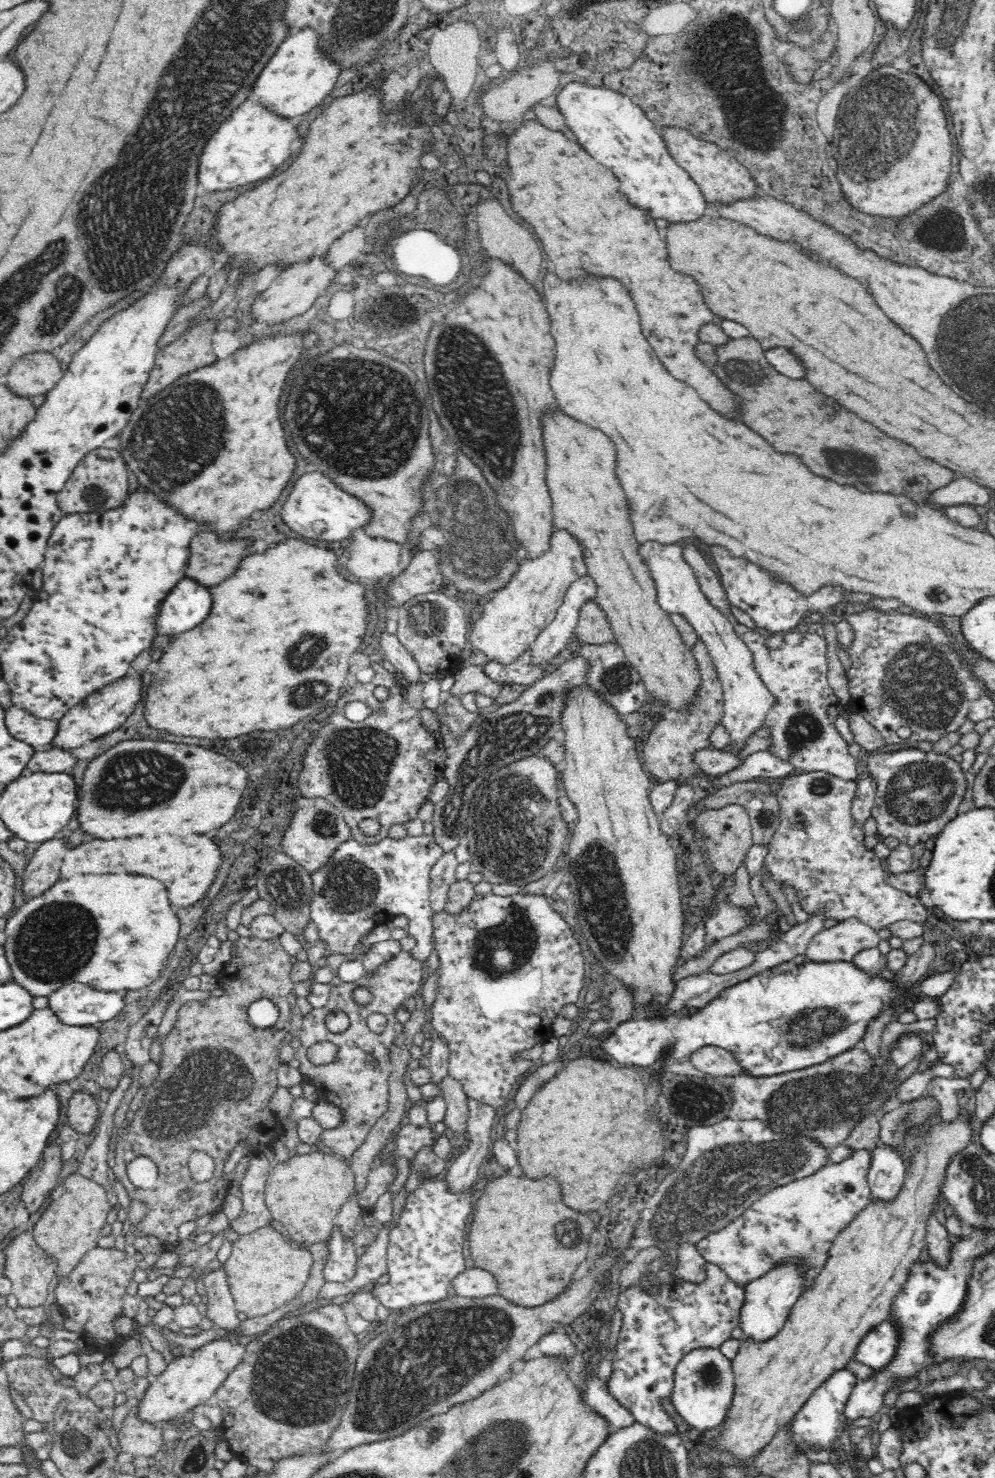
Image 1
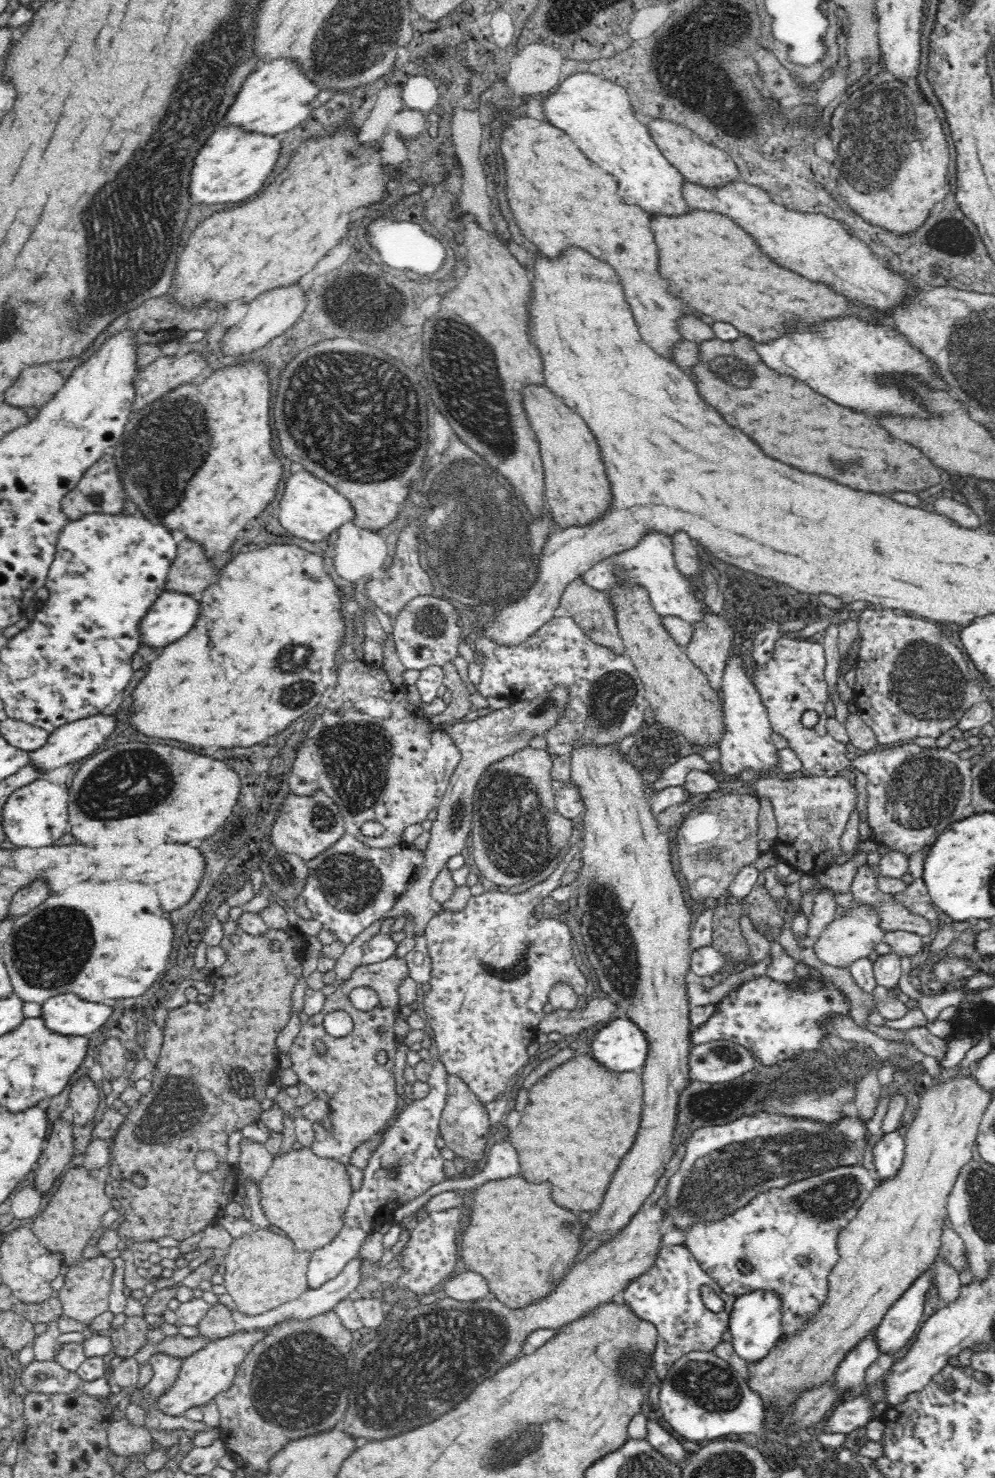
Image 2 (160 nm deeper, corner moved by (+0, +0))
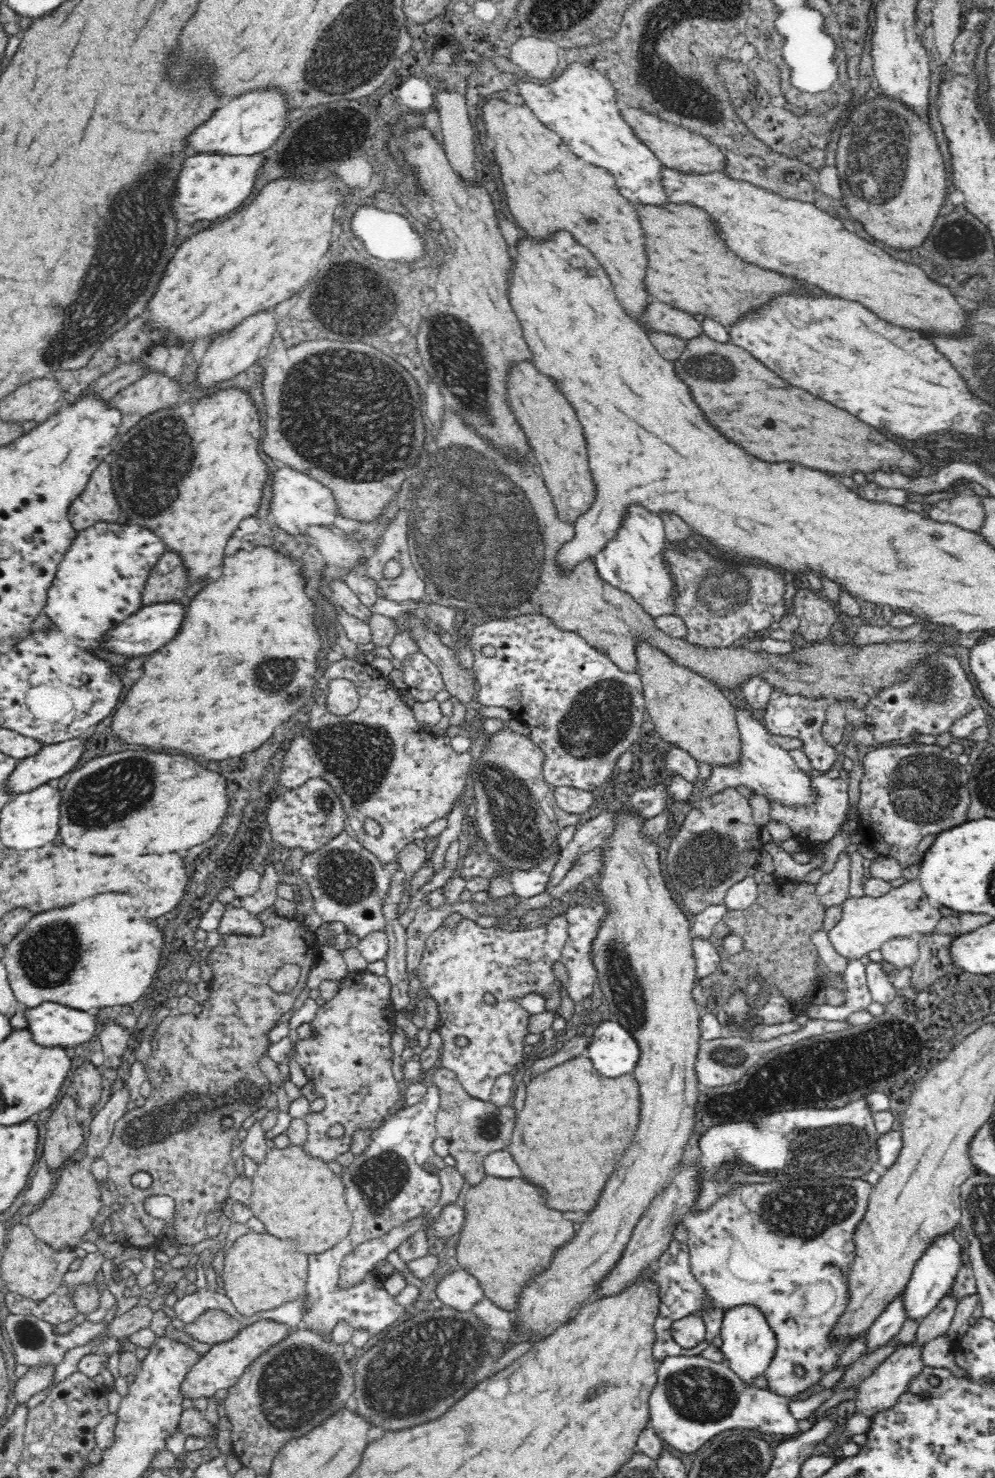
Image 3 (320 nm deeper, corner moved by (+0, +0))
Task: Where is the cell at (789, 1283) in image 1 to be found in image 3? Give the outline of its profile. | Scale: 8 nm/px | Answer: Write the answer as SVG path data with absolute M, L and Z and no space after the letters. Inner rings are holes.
M752 1303L733 1306L725 1311L720 1332L720 1349L724 1351L726 1364L746 1383L753 1384L753 1378L765 1372L777 1349L776 1335L764 1311Z

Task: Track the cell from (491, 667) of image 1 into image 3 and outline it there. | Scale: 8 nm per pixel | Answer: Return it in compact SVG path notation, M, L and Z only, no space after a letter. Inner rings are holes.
M540 612L536 614L518 614L516 617L488 620L484 624L474 625L474 632L470 636L469 646L472 649L471 653L473 656L472 673L477 685L476 700L482 706L506 707L512 712L512 718L525 722L530 730L530 740L544 751L546 760L544 760L544 768L542 770L548 785L552 787L580 788L593 792L596 788L602 786L608 778L613 778L614 766L616 766L618 758L637 742L640 726L644 722L644 710L647 708L643 695L643 684L638 672L624 671L624 669L614 664L606 653L596 649L594 645L591 645L575 630L566 630L565 632L563 628L558 627L556 620ZM487 645L494 647L494 656L488 657L482 653L482 648Z

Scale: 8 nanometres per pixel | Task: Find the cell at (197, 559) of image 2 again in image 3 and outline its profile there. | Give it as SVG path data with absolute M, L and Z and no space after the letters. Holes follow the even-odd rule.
M167 551L148 577L142 594L142 606L182 598L191 584L188 576L180 554Z

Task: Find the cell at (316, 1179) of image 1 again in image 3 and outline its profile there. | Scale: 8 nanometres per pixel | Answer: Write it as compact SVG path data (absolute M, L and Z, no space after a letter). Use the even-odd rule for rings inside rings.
M289 1145L284 1149L274 1147L268 1150L268 1156L262 1164L258 1164L252 1179L252 1196L250 1209L265 1226L266 1232L284 1238L294 1238L300 1252L316 1254L332 1248L340 1242L352 1228L353 1214L345 1199L345 1184L341 1174L334 1174L328 1162L314 1157L304 1151L303 1146Z

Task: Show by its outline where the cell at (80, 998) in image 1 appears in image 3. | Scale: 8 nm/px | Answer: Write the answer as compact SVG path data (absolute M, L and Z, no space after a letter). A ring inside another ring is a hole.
M44 1002L35 1008L26 1008L25 1014L28 1028L34 1033L34 1039L45 1046L65 1046L75 1050L82 1042L88 1042L96 1034L96 1012L71 1008L60 1003Z

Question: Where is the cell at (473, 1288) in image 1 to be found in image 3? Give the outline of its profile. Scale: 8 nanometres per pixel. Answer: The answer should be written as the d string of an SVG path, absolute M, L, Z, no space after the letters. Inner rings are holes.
M453 1271L446 1275L435 1288L439 1303L461 1311L472 1310L484 1296L478 1280L468 1272Z

